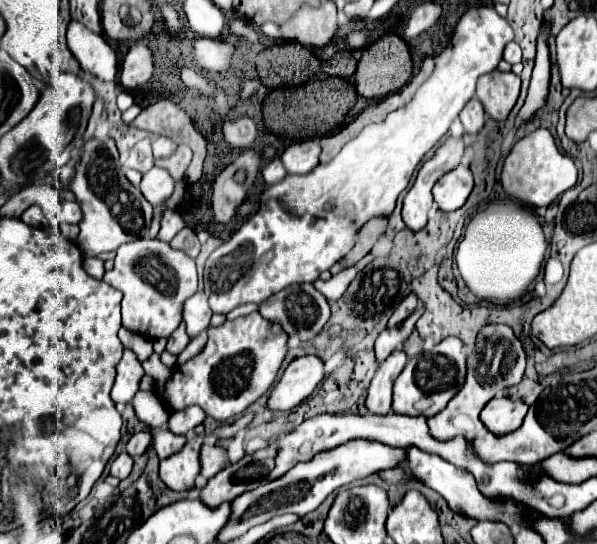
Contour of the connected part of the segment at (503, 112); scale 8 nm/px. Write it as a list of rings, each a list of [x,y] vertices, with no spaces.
[[[493,70],[479,78],[477,98],[493,120],[505,120],[519,98],[521,78],[513,72]]]

